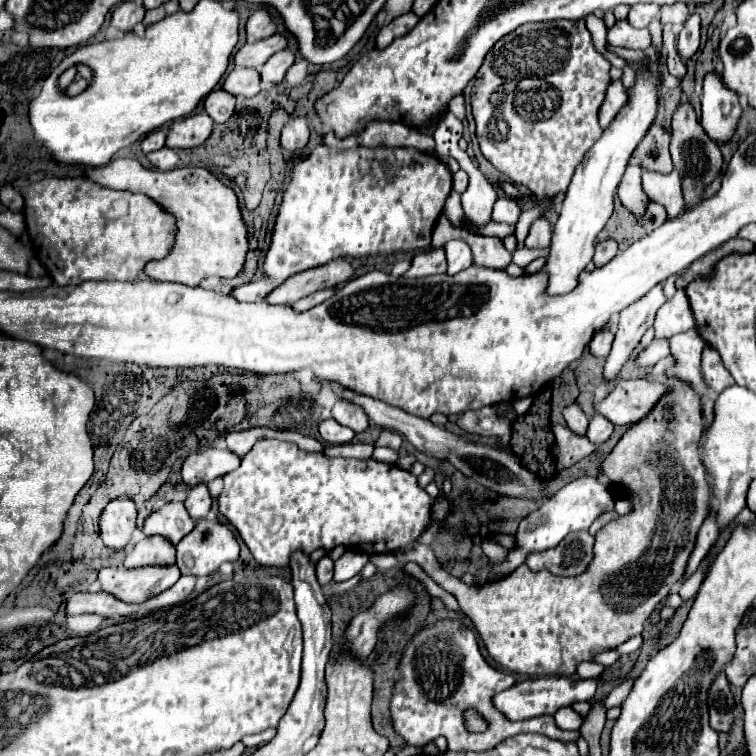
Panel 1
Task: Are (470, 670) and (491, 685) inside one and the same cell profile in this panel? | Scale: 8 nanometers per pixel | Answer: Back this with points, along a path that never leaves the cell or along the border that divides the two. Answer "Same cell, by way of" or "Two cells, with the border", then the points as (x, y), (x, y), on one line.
Same cell, by way of (482, 675)

